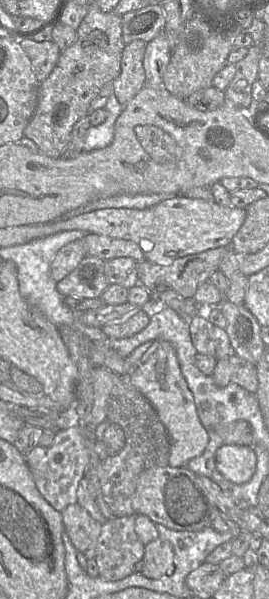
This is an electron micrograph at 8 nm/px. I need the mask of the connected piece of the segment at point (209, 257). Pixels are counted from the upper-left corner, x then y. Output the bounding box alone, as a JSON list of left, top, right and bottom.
[137,246,230,299]

